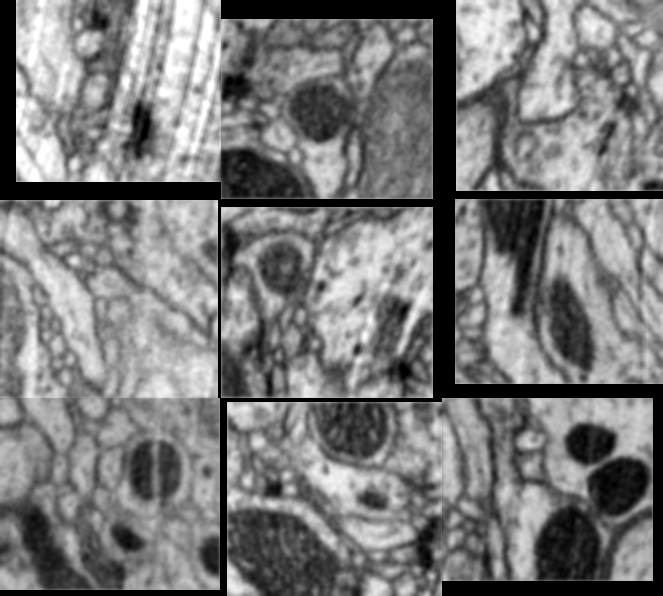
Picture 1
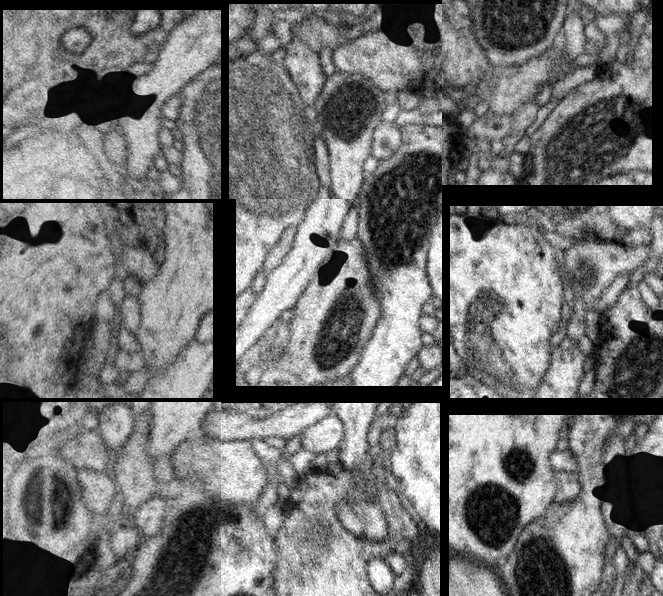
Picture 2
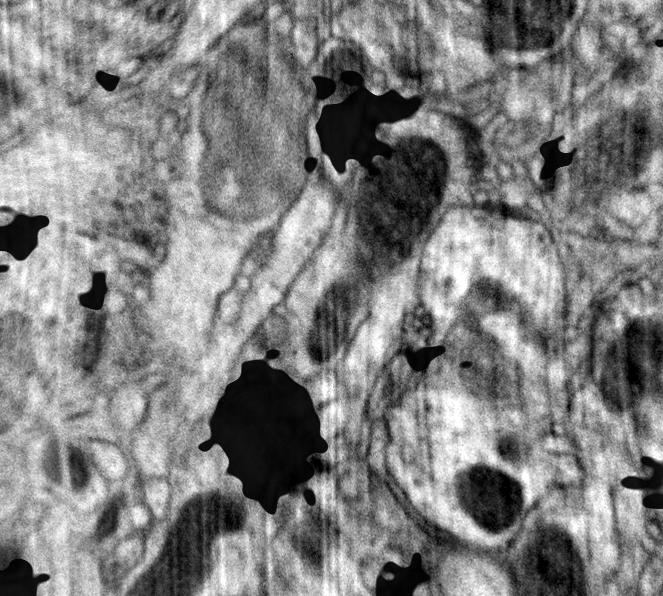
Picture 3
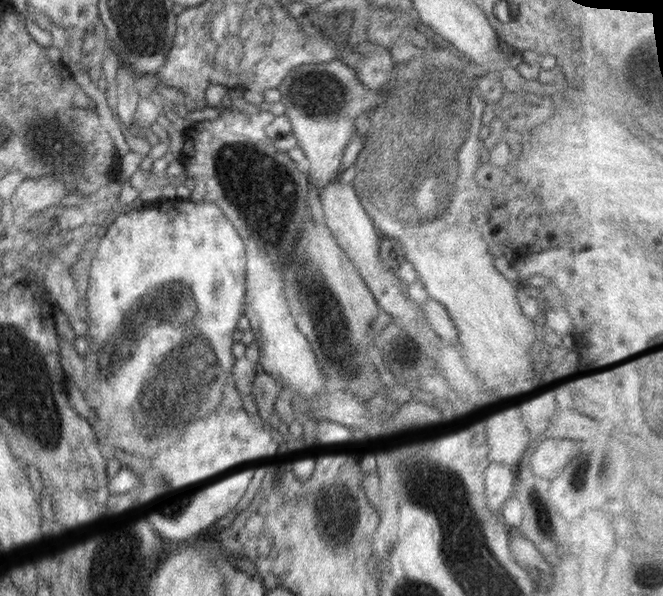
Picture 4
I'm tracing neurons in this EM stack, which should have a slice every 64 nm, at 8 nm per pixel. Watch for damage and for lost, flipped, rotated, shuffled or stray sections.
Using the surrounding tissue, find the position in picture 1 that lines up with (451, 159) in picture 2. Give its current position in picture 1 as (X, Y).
(431, 562)

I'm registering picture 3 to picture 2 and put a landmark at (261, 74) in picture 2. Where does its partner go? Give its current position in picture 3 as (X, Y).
(269, 37)

